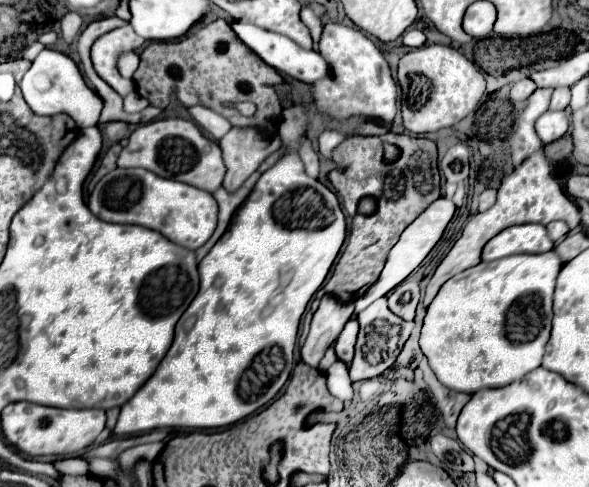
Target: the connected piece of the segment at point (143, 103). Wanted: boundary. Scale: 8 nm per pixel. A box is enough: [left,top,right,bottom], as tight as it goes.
[124,90,148,112]

